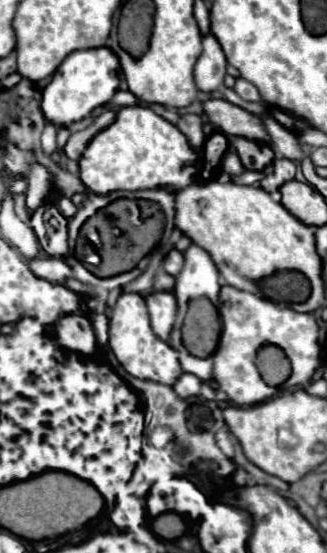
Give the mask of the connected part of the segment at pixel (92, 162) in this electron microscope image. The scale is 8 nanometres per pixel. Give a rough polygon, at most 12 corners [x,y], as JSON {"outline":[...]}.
{"outline":[[147,105],[121,107],[79,177],[97,195],[183,189],[199,153]]}

